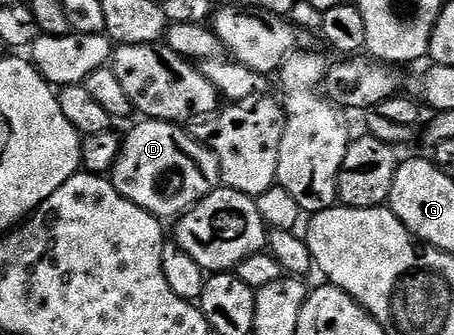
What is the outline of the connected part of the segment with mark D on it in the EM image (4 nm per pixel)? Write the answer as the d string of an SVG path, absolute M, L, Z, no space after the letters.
M145 118L139 121L130 133L125 133L122 149L112 169L112 183L121 196L128 198L136 206L148 210L163 221L170 222L183 216L192 205L200 202L219 187L222 178L220 162L216 154L212 154L210 148L204 147L183 125Z

